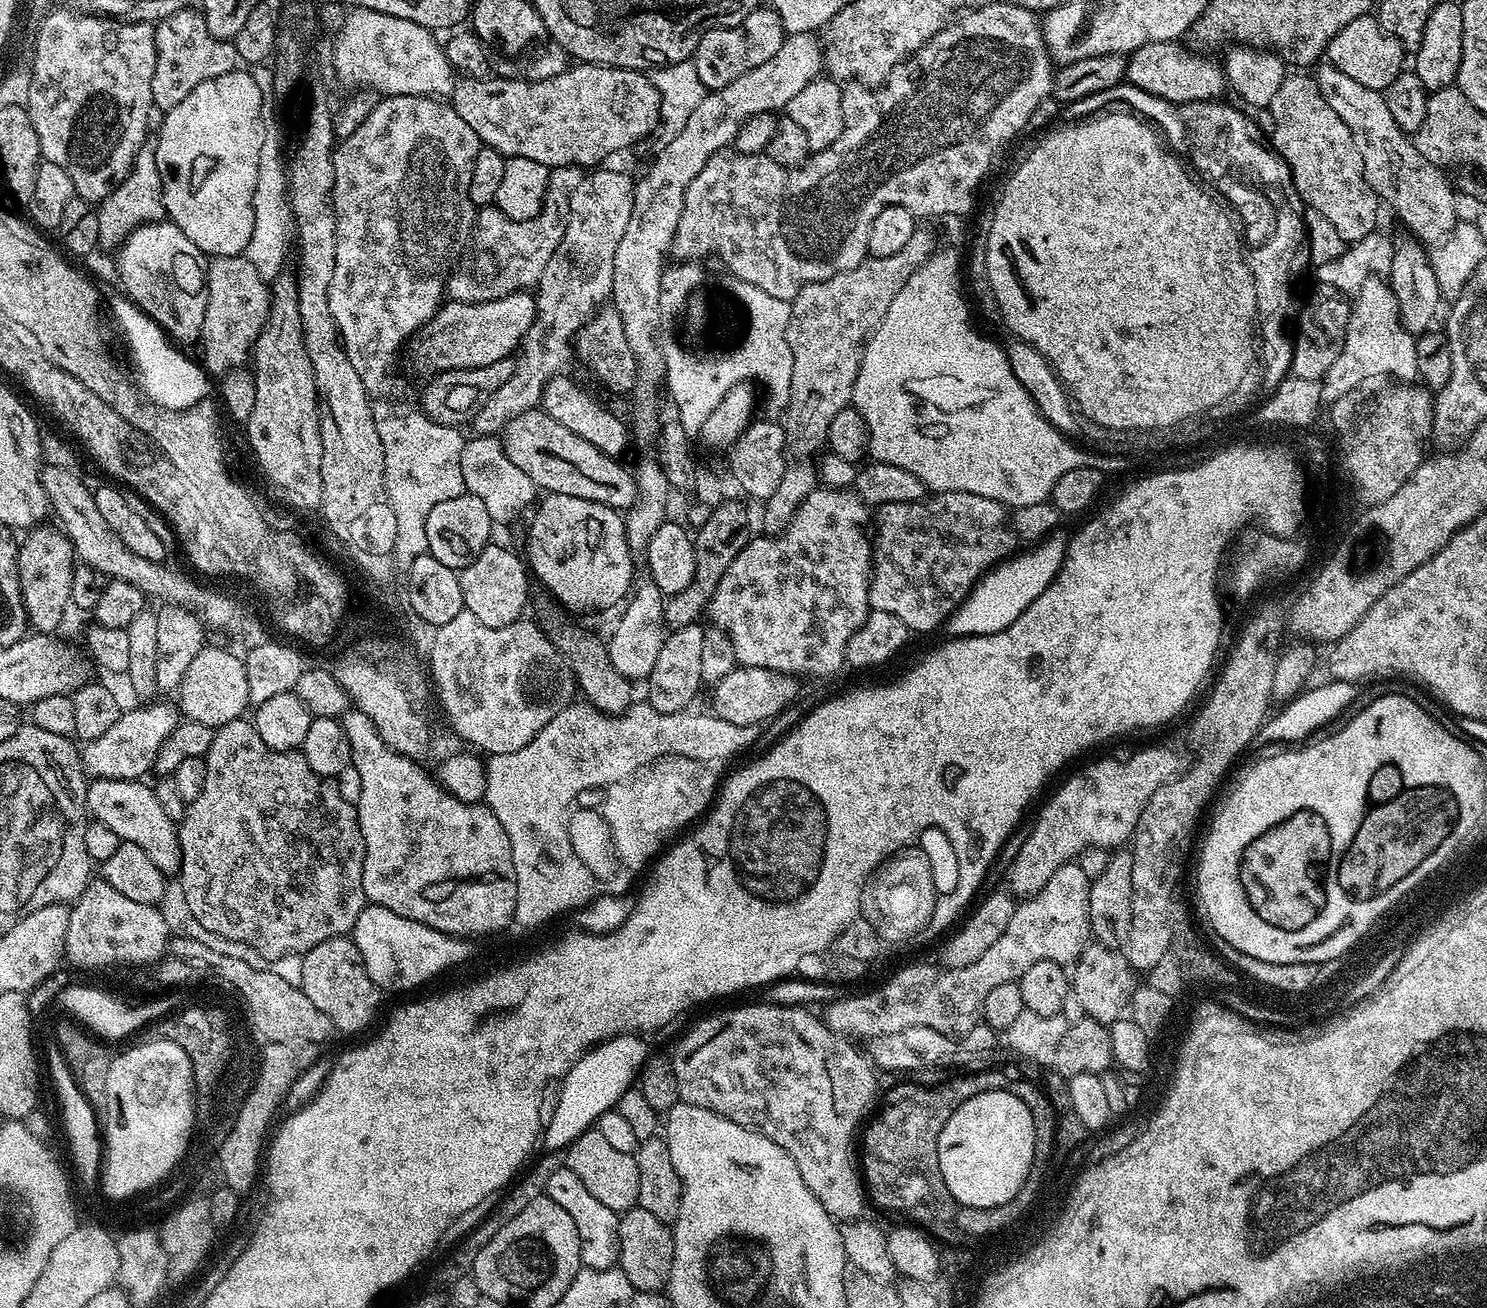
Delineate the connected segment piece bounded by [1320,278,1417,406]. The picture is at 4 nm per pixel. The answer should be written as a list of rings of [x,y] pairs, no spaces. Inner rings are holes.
[[[1370,278],[1351,301],[1352,313],[1348,319],[1346,342],[1342,354],[1334,358],[1334,366],[1325,374],[1320,384],[1320,398],[1331,406],[1337,400],[1351,397],[1355,388],[1363,386],[1375,376],[1393,376],[1396,382],[1412,382],[1416,375],[1416,337],[1402,326],[1398,302],[1392,288],[1383,279]]]

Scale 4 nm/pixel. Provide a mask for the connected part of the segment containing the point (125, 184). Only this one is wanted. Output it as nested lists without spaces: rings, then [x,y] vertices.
[[[146,142],[138,150],[132,168],[126,178],[95,209],[98,218],[98,234],[104,244],[119,245],[135,228],[143,224],[155,224],[165,219],[164,199],[162,198],[162,178],[158,174],[156,145]]]

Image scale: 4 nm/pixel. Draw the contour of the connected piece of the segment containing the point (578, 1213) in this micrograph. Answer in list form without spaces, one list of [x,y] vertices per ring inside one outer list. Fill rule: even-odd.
[[[561,1166],[558,1170],[554,1170],[544,1190],[549,1198],[558,1202],[558,1206],[562,1206],[562,1210],[566,1210],[566,1214],[570,1214],[570,1218],[574,1218],[580,1243],[581,1265],[594,1270],[615,1269],[620,1263],[620,1239],[618,1238],[620,1216],[614,1210],[610,1210],[610,1206],[598,1202],[598,1198],[594,1198],[594,1194],[590,1194],[590,1190],[582,1186],[574,1170],[569,1168]]]

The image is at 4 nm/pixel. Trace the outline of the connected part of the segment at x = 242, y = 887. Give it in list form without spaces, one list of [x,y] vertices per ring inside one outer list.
[[[248,718],[215,729],[204,761],[206,783],[202,794],[185,807],[184,817],[178,822],[178,880],[191,914],[207,930],[252,947],[264,962],[286,955],[303,957],[318,942],[348,936],[366,907],[362,886],[364,839],[356,806],[338,794],[331,779],[310,770],[303,751],[279,752],[266,746]]]

